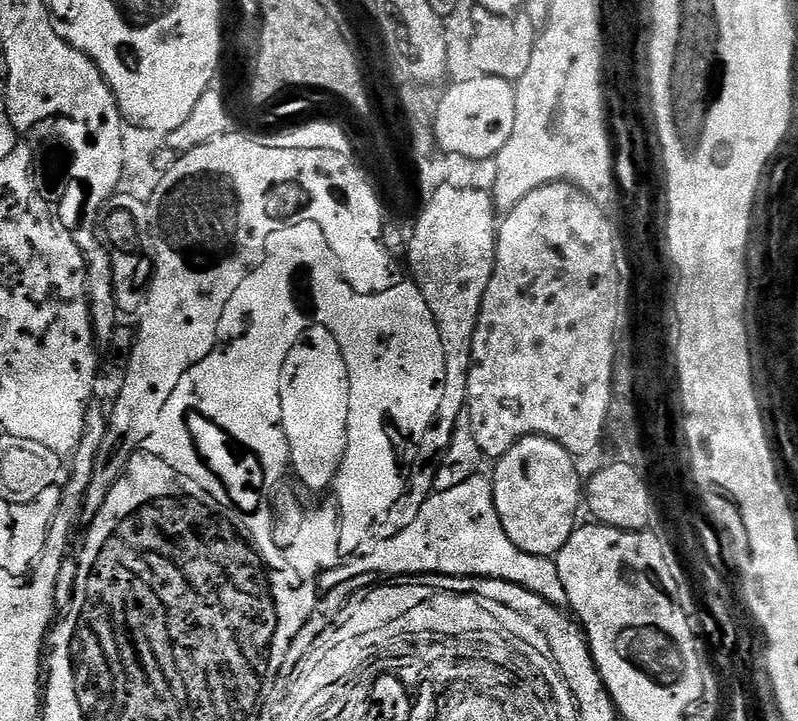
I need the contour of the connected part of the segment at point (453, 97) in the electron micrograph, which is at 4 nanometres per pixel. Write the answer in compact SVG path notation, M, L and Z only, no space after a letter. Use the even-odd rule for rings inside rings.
M479 74L473 77L454 83L443 94L432 116L434 135L437 147L450 154L490 160L502 150L514 128L515 87L502 78Z

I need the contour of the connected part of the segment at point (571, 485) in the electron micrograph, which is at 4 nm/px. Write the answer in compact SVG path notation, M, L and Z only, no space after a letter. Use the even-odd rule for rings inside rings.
M524 436L517 444L510 446L510 450L506 450L506 454L499 457L495 464L496 473L490 476L494 506L498 510L502 530L506 530L506 538L526 554L555 557L572 537L578 524L576 511L582 508L582 476L580 480L580 472L576 469L577 457L545 436Z

